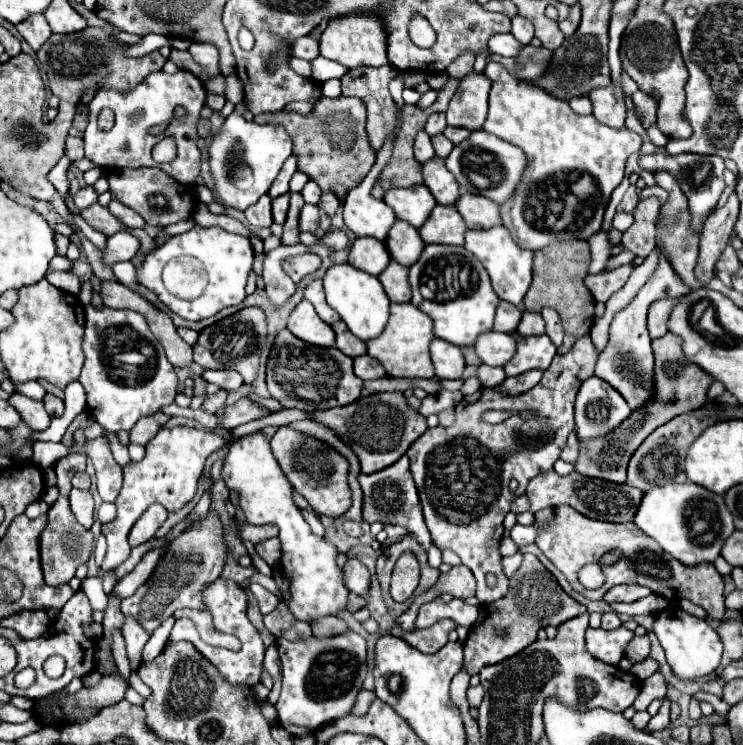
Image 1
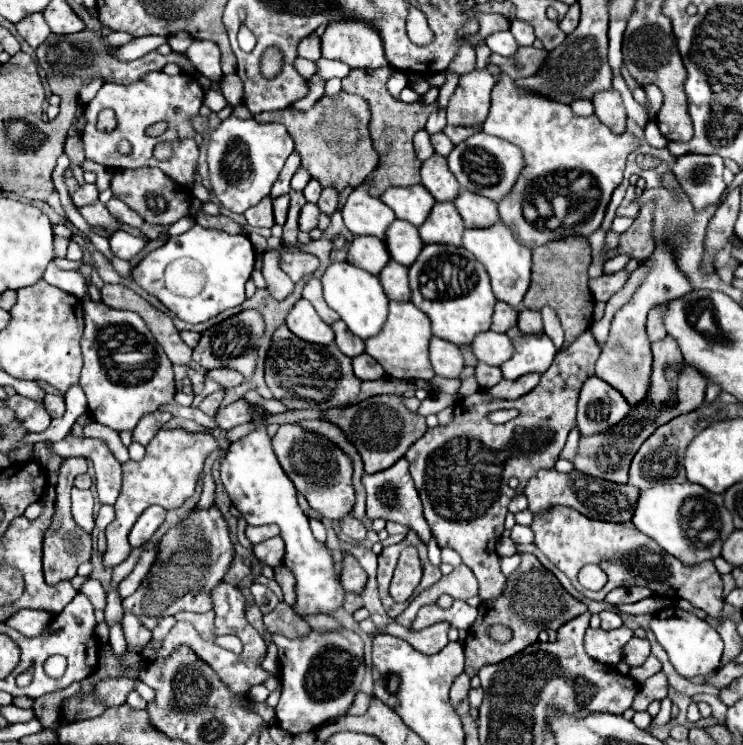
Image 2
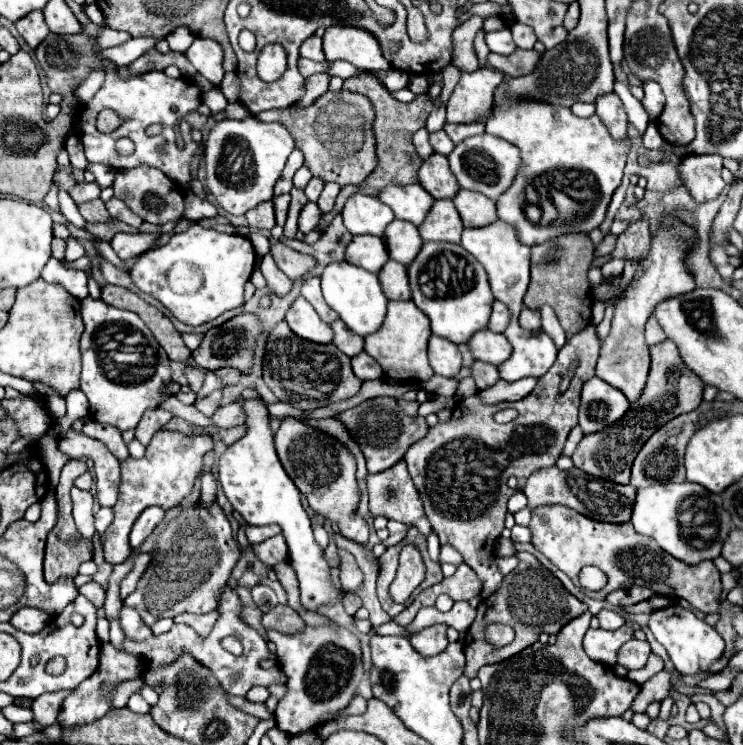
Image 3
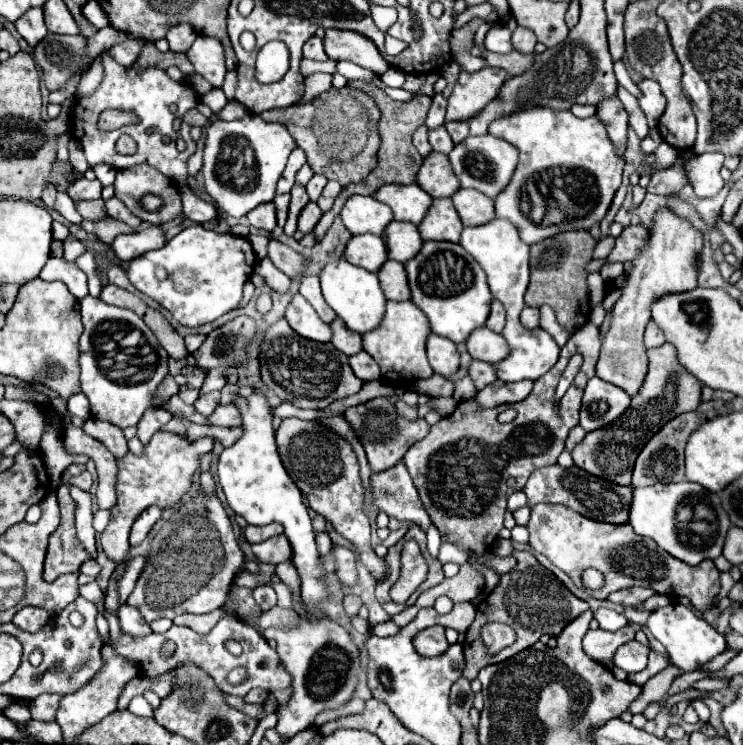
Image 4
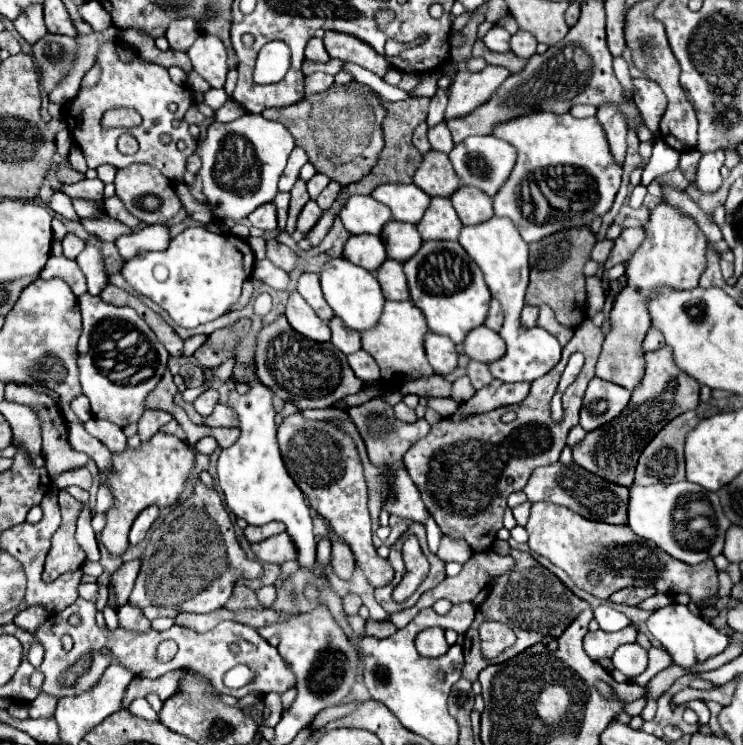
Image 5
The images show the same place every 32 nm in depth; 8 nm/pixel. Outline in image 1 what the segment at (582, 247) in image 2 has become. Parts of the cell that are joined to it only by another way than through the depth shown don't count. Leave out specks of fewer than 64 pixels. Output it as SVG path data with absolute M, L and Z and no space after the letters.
M576 240L572 244L552 244L534 254L534 280L524 296L524 308L528 312L540 312L544 306L554 308L564 324L564 342L558 348L558 354L566 354L572 344L590 332L594 322L594 298L584 286L582 278L588 274L590 266L590 246L588 242Z

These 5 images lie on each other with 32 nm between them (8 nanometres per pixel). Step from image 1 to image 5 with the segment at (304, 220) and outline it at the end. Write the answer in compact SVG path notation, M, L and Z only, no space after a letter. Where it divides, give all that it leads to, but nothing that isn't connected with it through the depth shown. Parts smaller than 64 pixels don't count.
M308 202L304 208L302 208L302 212L300 212L300 216L298 216L298 230L302 232L302 234L308 234L312 228L314 228L314 224L318 222L318 218L322 216L322 210L318 208L318 204L316 202Z

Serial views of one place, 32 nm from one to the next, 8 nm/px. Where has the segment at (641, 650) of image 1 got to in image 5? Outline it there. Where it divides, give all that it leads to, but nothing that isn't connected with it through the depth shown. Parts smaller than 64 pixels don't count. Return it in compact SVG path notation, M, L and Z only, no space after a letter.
M638 642L624 644L614 652L612 662L614 662L616 670L626 674L626 678L634 678L634 676L638 676L638 672L646 670L648 650L644 650Z

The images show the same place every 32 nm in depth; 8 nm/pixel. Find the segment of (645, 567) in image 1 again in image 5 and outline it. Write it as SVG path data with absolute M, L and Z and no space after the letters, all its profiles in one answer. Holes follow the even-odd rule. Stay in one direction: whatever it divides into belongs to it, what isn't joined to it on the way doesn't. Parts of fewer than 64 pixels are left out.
M540 502L532 504L526 530L530 536L528 546L532 552L546 556L552 564L562 568L578 588L602 600L608 600L612 592L628 586L652 586L662 594L688 594L698 608L704 608L704 600L718 592L718 570L712 560L704 560L696 566L684 564L656 548L654 542L636 536L628 524L612 526L594 522L564 506ZM590 570L600 574L600 584L594 588L586 582L586 574Z

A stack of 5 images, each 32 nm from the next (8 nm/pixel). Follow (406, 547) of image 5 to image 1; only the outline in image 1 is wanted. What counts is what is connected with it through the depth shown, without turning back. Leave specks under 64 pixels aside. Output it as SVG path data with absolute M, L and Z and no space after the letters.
M408 552L402 554L392 572L392 586L390 586L392 598L396 602L408 600L416 590L418 580L420 580L420 568L414 554L408 554Z

